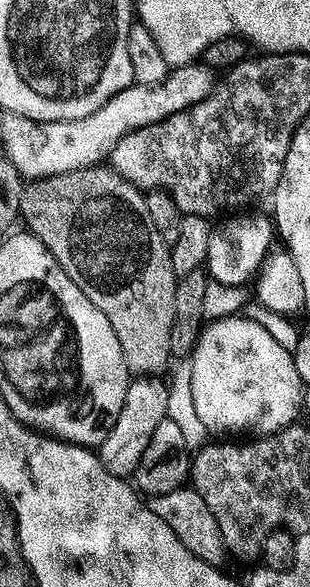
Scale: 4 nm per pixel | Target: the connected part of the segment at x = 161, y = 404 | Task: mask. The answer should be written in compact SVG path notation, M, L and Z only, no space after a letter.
M139 375L128 384L125 399L121 407L121 415L117 415L117 423L113 423L113 431L105 435L105 439L97 447L99 462L113 475L124 479L134 478L137 463L141 463L141 455L149 443L157 423L167 420L169 407L168 382L162 381L159 375Z

